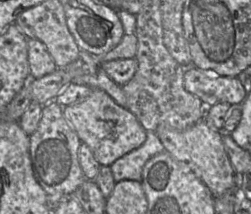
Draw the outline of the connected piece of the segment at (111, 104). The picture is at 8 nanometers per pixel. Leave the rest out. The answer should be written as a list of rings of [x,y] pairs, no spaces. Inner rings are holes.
[[[93,89],[92,93],[80,102],[63,106],[63,114],[81,142],[92,150],[100,165],[111,165],[118,158],[138,148],[146,139],[147,130],[135,115],[101,89]]]

